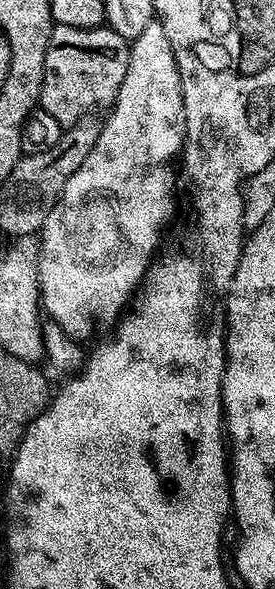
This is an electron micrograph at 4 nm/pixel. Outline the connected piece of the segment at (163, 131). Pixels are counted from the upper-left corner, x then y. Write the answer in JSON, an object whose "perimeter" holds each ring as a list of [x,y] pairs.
{"perimeter":[[[159,21],[149,23],[144,33],[131,40],[126,77],[122,81],[120,91],[116,94],[115,104],[109,111],[112,112],[109,113],[108,120],[103,120],[97,143],[90,149],[89,156],[82,162],[82,165],[78,166],[77,171],[66,181],[65,187],[61,190],[56,203],[52,205],[45,223],[41,225],[38,232],[38,239],[40,239],[40,259],[38,258],[40,301],[47,318],[58,324],[73,341],[90,338],[92,330],[96,327],[96,319],[104,318],[116,321],[121,318],[122,312],[129,306],[133,296],[137,294],[138,288],[143,284],[144,276],[147,275],[149,267],[152,266],[161,250],[160,234],[163,233],[164,226],[167,225],[168,218],[172,215],[172,175],[174,179],[174,171],[173,168],[171,171],[170,168],[164,166],[175,155],[177,158],[181,154],[184,145],[184,94],[180,88],[180,74],[176,68],[172,46],[166,37],[166,29]]]}

